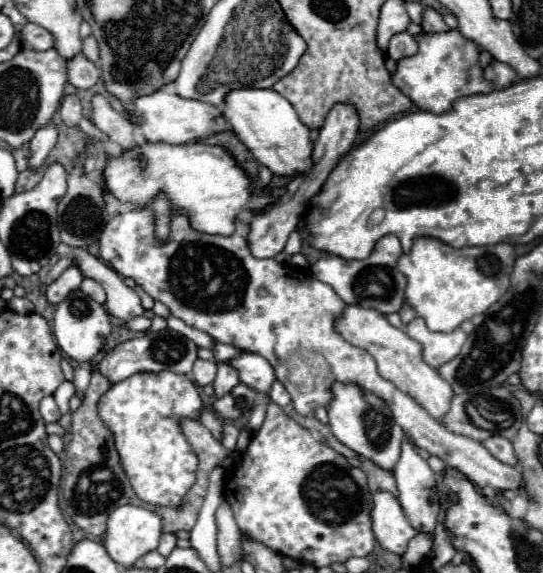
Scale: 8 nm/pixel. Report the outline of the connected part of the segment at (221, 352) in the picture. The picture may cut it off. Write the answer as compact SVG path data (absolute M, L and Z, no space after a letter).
M213 344L213 354L215 354L215 360L229 360L229 358L233 358L233 356L237 356L237 354L241 354L241 350L237 350L235 346L227 346L227 344Z

